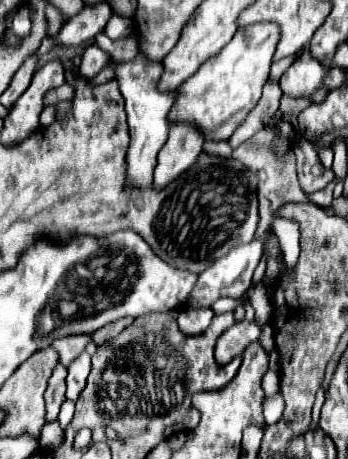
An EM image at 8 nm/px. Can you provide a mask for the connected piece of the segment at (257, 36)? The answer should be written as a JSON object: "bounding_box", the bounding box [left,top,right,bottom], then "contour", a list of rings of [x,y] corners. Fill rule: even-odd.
{"bounding_box":[168,24,280,140],"contour":[[[252,24],[240,28],[216,56],[208,58],[176,88],[174,104],[168,112],[168,124],[182,122],[194,126],[204,134],[204,140],[228,140],[260,100],[278,38],[280,30],[276,24]]]}

